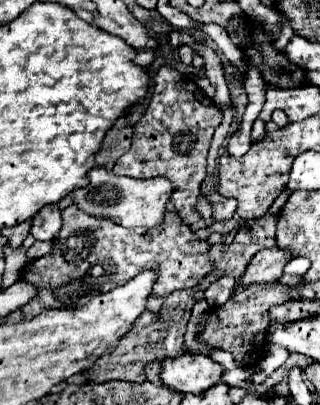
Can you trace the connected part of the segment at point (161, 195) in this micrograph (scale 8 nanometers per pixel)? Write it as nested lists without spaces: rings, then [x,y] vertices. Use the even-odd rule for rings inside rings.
[[[95,166],[89,172],[89,180],[91,180],[89,186],[73,192],[77,208],[81,208],[83,212],[97,216],[97,218],[109,218],[125,228],[135,228],[135,226],[155,228],[155,226],[159,226],[165,216],[165,206],[171,200],[171,194],[175,192],[175,186],[167,178],[137,180],[137,178],[117,176],[117,174],[109,172],[105,166]]]

